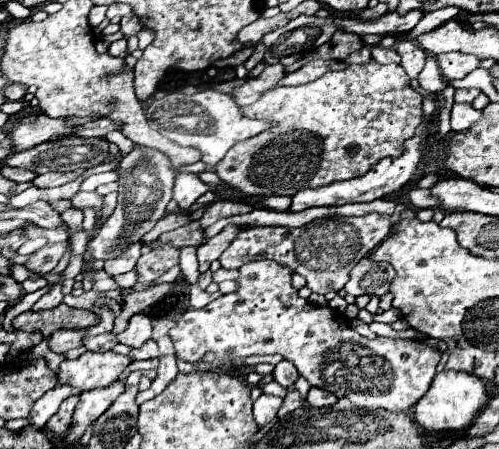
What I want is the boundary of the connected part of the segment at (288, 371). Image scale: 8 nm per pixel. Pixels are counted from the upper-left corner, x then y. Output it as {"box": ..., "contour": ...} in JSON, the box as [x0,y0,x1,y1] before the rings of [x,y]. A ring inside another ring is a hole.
{"box":[274,360,298,388],"contour":[[[282,360],[280,364],[276,364],[274,368],[274,380],[284,386],[284,388],[290,388],[298,378],[298,370],[294,370],[294,364],[292,362],[286,362]]]}

